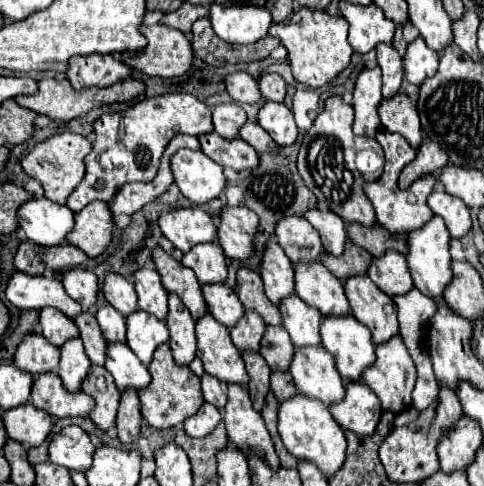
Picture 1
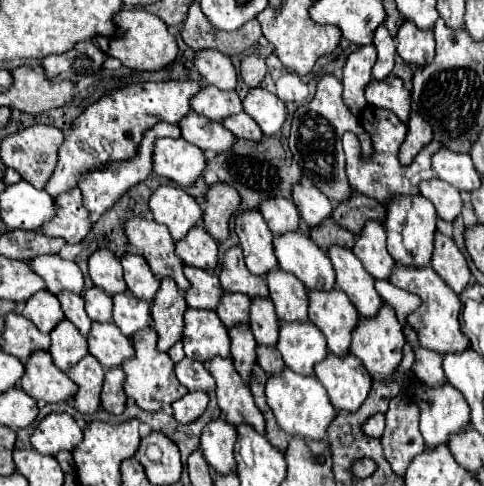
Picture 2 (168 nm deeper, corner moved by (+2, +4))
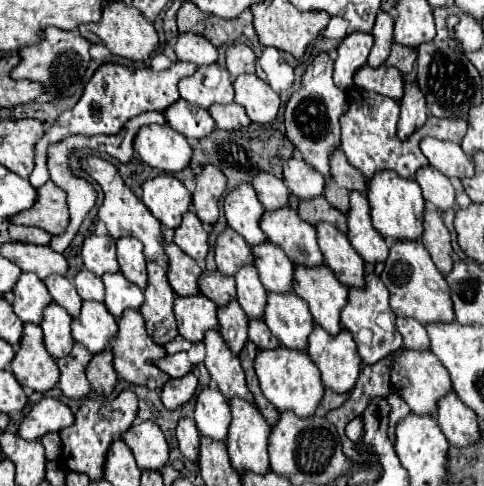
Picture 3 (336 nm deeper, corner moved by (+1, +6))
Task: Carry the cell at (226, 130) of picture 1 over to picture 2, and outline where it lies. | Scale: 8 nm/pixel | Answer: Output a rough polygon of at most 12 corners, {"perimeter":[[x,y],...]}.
{"perimeter":[[202,86],[192,110],[208,120],[242,112],[236,92]]}

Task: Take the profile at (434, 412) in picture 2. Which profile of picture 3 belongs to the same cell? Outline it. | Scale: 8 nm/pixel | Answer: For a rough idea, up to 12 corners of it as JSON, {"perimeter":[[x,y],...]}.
{"perimeter":[[431,350],[391,354],[389,378],[417,414],[451,392]]}

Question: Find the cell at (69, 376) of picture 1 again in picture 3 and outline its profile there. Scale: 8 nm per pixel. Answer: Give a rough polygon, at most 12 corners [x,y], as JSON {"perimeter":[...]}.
{"perimeter":[[57,302],[45,306],[39,326],[53,358],[73,348],[71,316]]}

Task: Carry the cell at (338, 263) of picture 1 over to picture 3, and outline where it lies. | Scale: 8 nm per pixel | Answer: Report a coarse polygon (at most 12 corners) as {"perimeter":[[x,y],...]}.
{"perimeter":[[325,196],[299,200],[299,216],[309,224],[329,220],[347,232],[347,218]]}

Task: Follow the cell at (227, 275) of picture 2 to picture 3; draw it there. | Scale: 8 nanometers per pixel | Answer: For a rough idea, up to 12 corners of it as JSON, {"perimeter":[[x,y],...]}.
{"perimeter":[[229,226],[217,236],[217,268],[233,276],[253,266],[247,242]]}

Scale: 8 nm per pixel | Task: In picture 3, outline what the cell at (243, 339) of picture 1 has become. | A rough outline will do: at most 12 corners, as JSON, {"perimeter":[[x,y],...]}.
{"perimeter":[[203,270],[197,286],[217,306],[235,298],[231,276]]}

